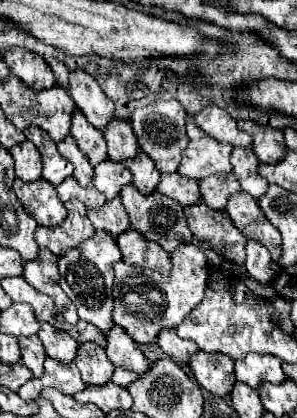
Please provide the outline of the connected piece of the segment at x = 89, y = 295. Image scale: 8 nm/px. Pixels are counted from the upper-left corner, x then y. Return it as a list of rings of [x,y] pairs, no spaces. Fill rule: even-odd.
[[[96,229],[94,237],[80,243],[76,249],[64,253],[58,261],[60,267],[60,287],[76,305],[78,317],[86,323],[96,325],[100,331],[108,331],[112,327],[112,285],[114,285],[114,271],[112,265],[122,259],[122,253],[116,245],[116,239],[102,229]]]

